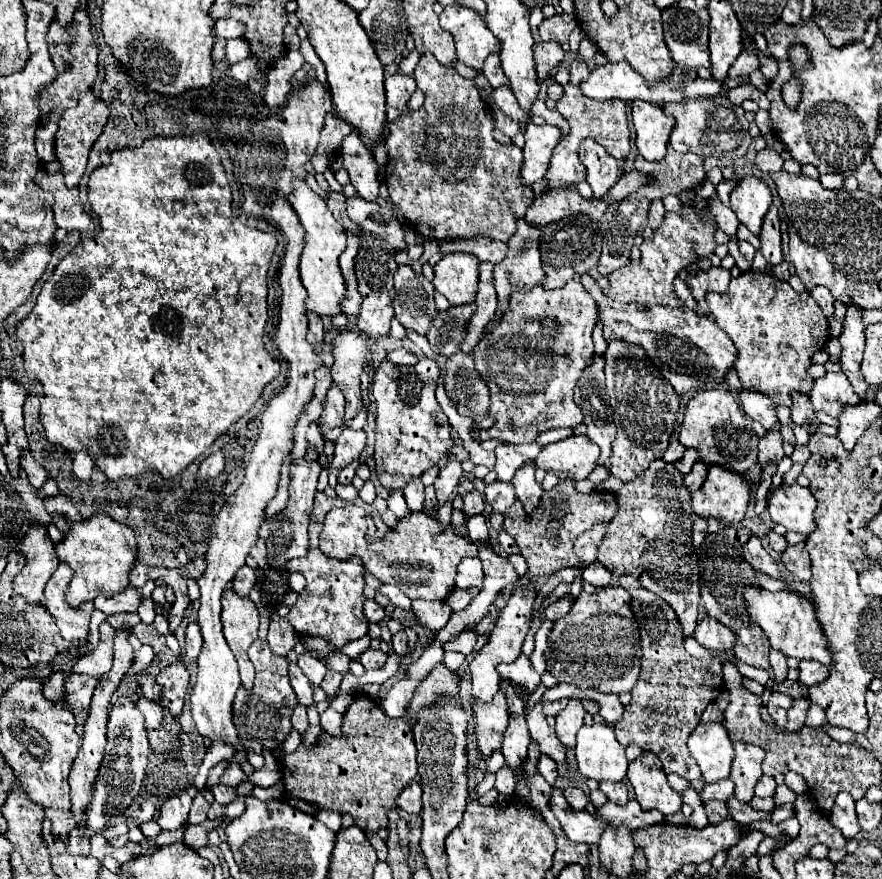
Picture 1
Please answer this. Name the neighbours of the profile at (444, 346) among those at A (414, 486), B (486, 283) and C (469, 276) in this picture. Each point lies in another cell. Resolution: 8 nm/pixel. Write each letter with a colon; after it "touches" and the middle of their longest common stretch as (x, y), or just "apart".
A: apart
B: touches (468, 325)
C: touches (462, 304)

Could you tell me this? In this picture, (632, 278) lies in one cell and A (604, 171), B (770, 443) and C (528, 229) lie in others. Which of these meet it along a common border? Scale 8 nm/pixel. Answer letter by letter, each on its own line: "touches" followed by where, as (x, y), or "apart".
A: apart
B: apart
C: apart

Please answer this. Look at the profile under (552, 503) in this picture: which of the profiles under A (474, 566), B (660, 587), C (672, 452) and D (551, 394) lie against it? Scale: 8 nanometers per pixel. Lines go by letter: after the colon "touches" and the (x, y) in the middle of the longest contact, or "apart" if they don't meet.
A: apart
B: touches (616, 509)
C: apart
D: apart

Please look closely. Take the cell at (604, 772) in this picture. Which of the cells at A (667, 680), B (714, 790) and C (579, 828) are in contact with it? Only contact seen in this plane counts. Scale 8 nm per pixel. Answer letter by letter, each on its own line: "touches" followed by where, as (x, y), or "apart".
A: touches (616, 737)
B: apart
C: apart

